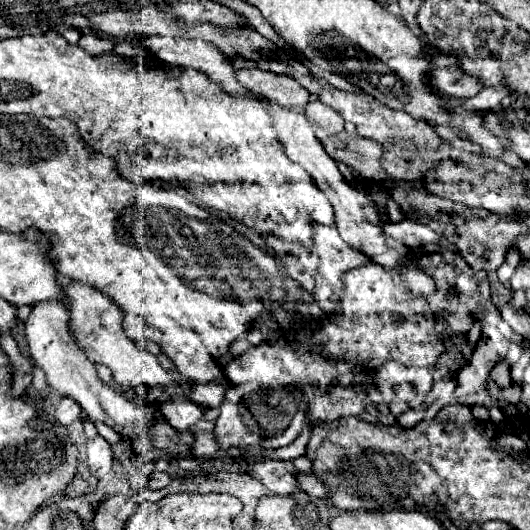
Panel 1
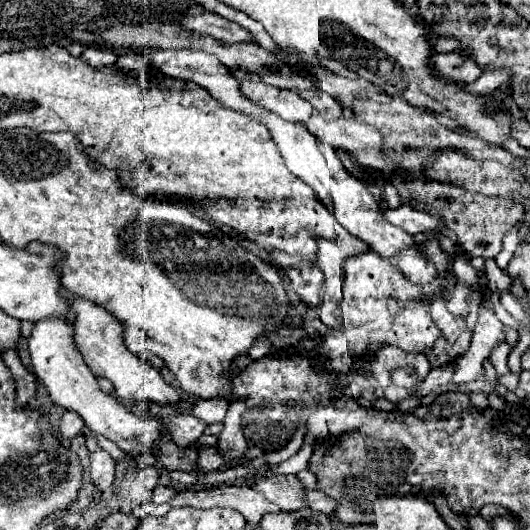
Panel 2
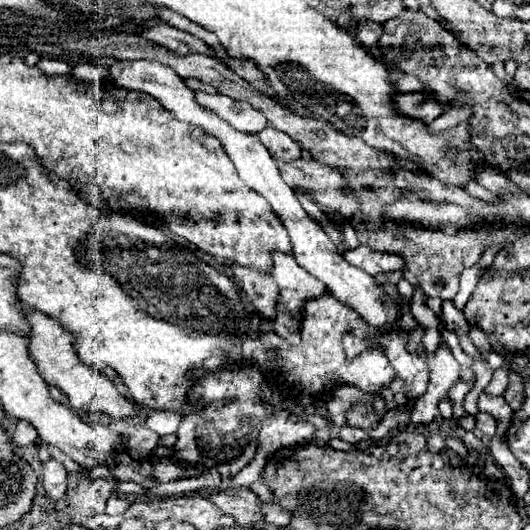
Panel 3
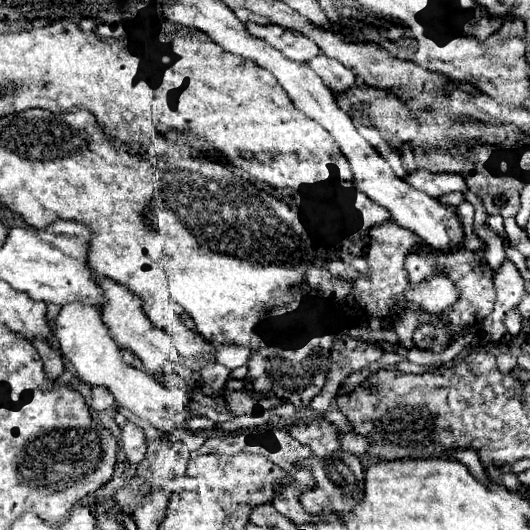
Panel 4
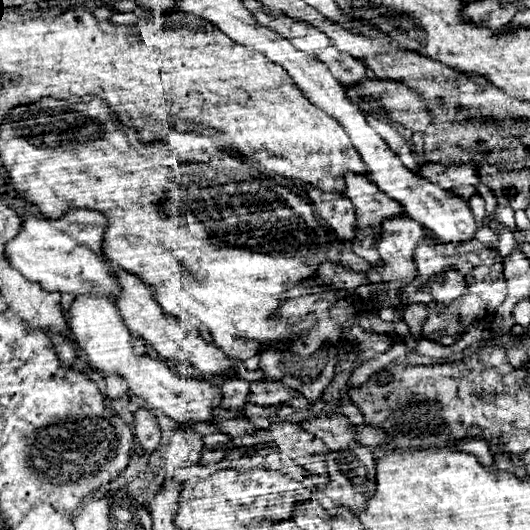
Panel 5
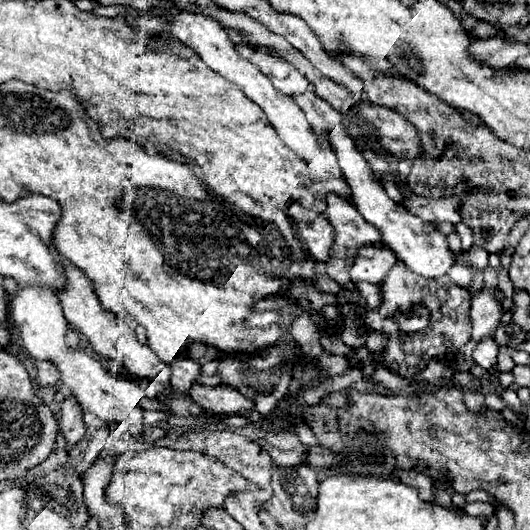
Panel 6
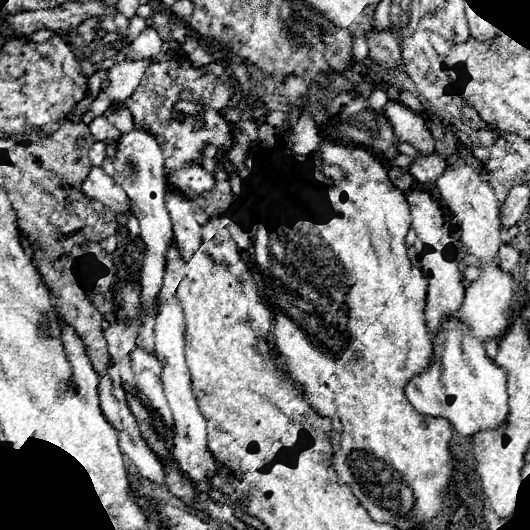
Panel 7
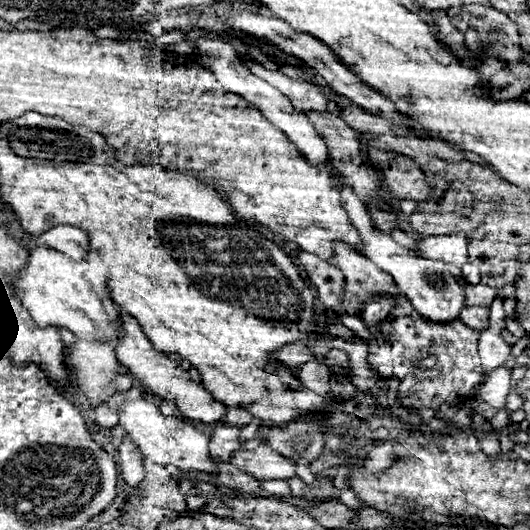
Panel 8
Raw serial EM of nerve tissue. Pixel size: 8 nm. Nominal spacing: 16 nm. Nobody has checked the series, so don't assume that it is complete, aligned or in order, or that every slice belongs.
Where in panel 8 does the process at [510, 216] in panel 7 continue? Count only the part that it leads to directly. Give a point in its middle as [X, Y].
[132, 469]

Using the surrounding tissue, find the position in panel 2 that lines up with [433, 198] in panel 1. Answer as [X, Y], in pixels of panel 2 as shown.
[431, 184]

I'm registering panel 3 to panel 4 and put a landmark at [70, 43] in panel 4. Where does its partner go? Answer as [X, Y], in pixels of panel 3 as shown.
[14, 76]

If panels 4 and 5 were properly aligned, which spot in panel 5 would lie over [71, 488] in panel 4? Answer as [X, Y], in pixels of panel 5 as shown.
[84, 477]

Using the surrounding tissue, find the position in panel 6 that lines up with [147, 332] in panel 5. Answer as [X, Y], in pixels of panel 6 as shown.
[83, 326]

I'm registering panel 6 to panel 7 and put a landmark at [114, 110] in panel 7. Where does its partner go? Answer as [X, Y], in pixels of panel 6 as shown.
[475, 279]

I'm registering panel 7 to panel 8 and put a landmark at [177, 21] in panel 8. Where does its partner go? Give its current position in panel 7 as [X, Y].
[203, 506]

